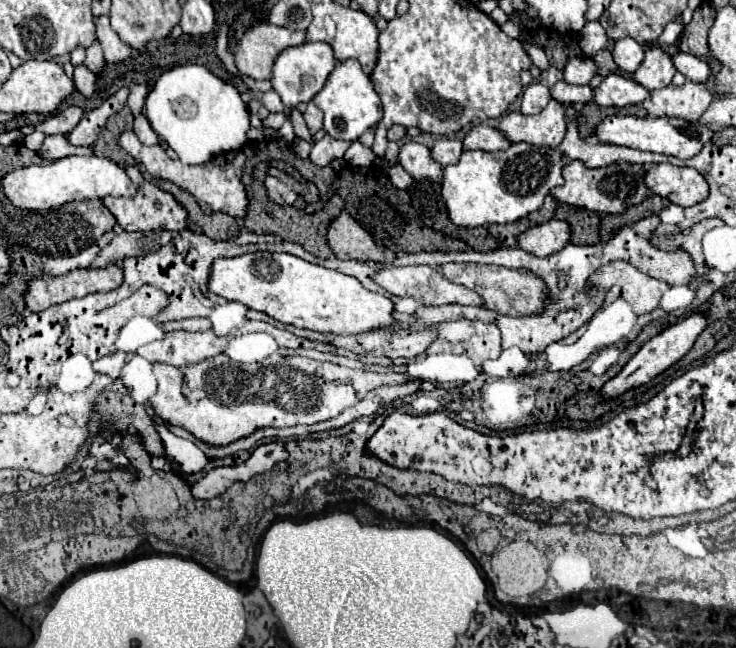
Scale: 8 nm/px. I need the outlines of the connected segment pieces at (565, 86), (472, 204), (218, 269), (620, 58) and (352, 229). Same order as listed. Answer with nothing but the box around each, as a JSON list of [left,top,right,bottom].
[[550,82,594,104],[442,142,564,228],[208,252,396,334],[612,38,644,74],[328,210,384,262]]

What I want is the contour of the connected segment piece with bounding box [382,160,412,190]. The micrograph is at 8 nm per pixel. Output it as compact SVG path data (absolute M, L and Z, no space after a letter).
M382 160L382 168L388 172L388 176L390 176L390 180L392 180L392 184L394 184L396 188L406 190L406 188L412 186L412 176L410 176L410 174L400 166L400 164L396 164L394 168L390 168L388 162Z

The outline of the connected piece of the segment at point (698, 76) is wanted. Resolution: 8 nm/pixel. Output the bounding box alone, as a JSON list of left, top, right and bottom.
[674,52,712,82]

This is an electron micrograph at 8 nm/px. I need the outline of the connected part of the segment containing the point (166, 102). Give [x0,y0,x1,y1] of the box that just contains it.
[144,64,248,166]

